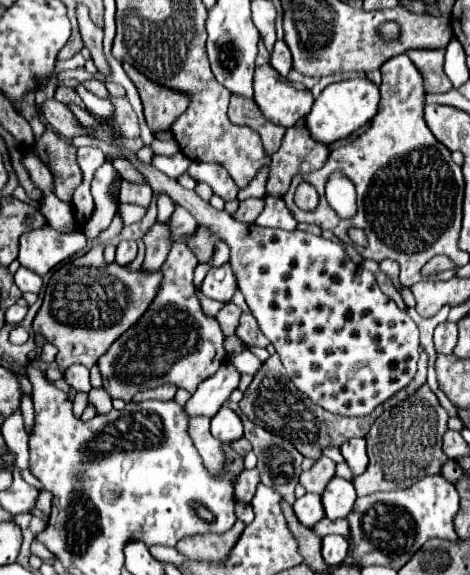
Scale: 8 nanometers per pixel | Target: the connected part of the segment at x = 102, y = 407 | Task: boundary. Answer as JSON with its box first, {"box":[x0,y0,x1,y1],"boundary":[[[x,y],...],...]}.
{"box":[89,389,113,415],"boundary":[[[91,389],[89,391],[89,405],[95,407],[97,415],[103,415],[103,413],[109,413],[113,407],[111,407],[111,397],[109,393],[105,393],[105,389]]]}

